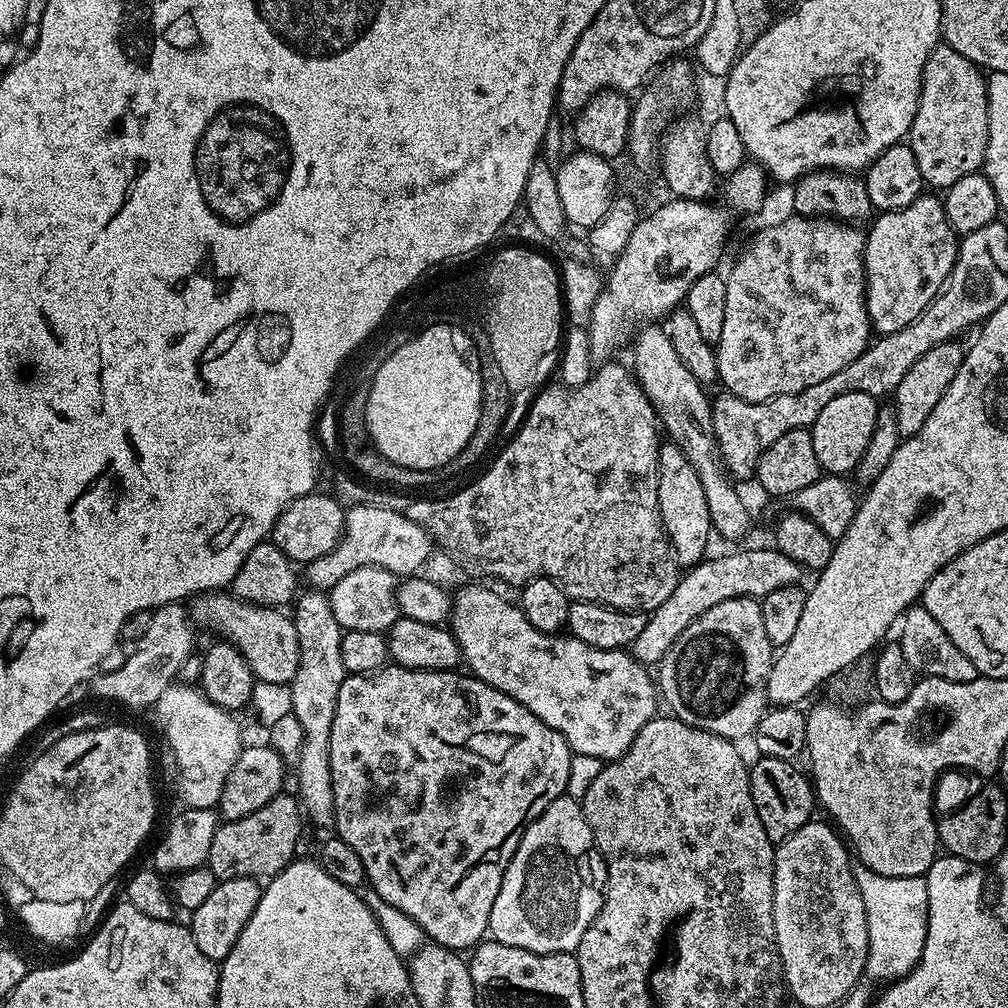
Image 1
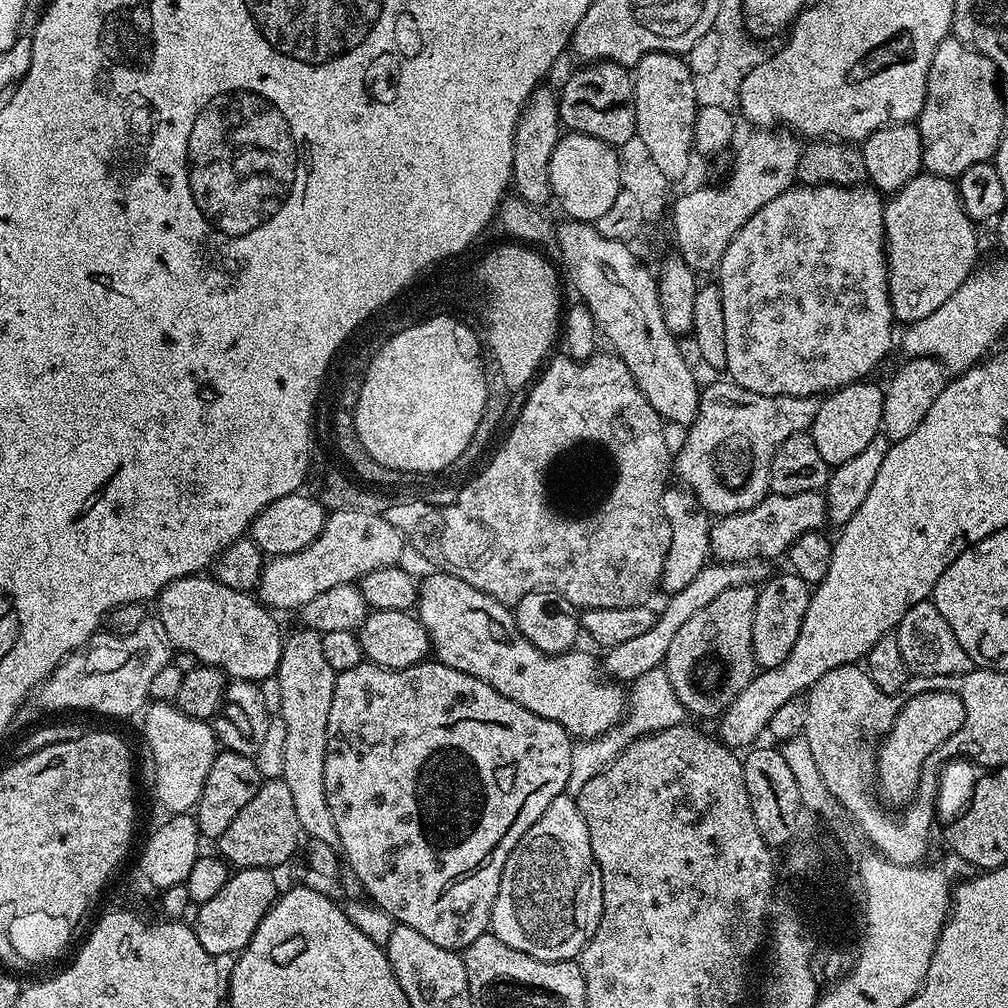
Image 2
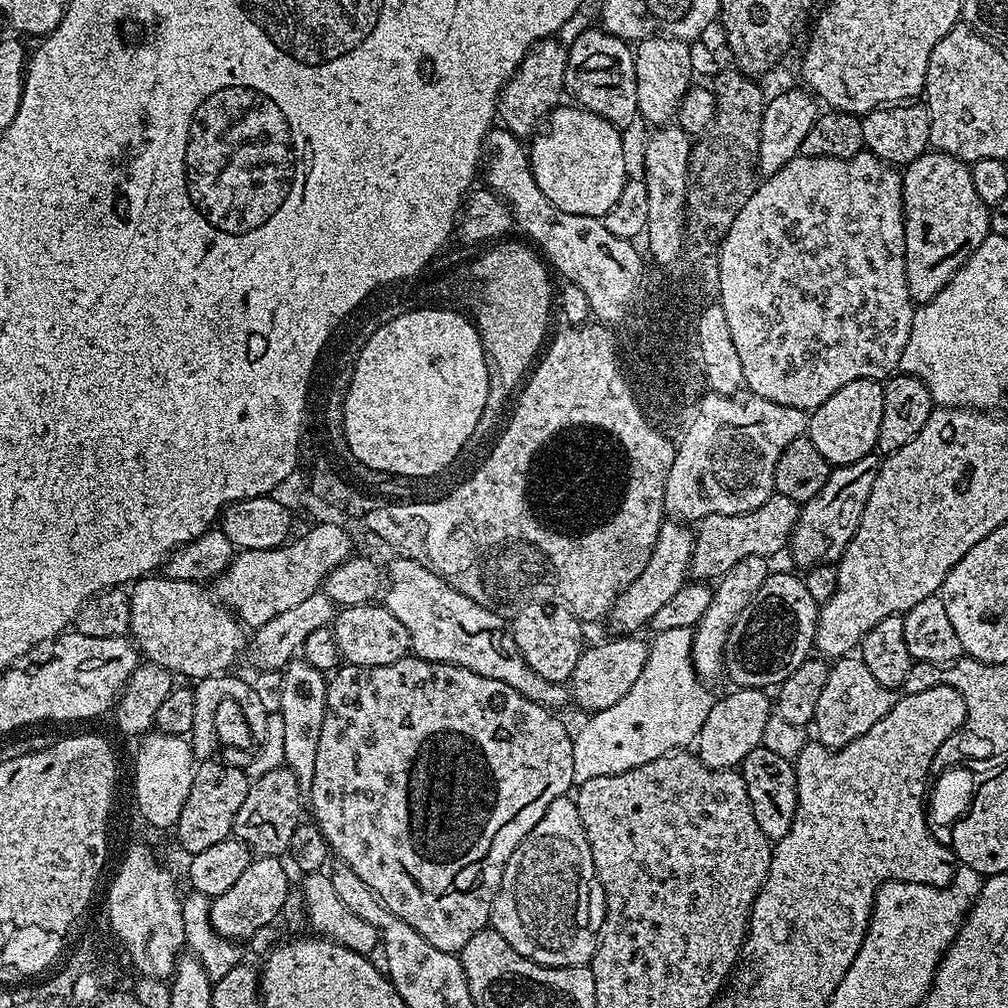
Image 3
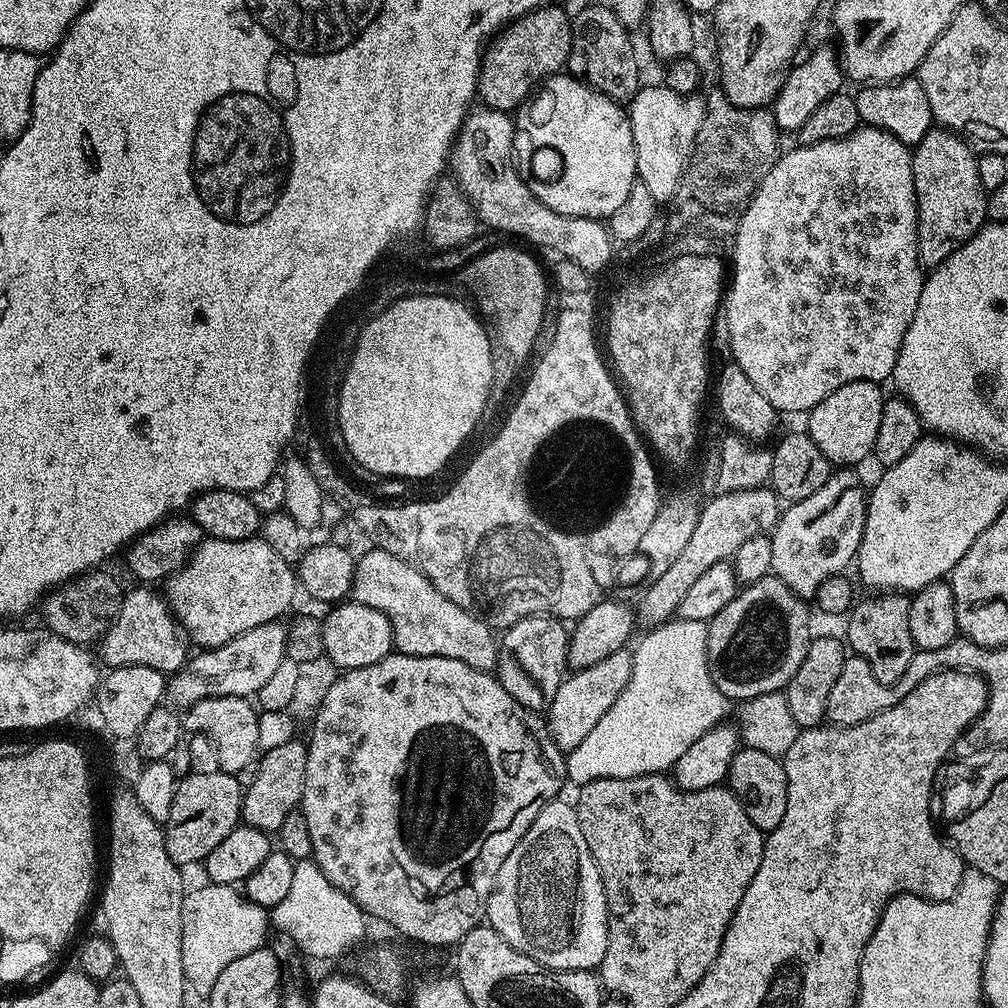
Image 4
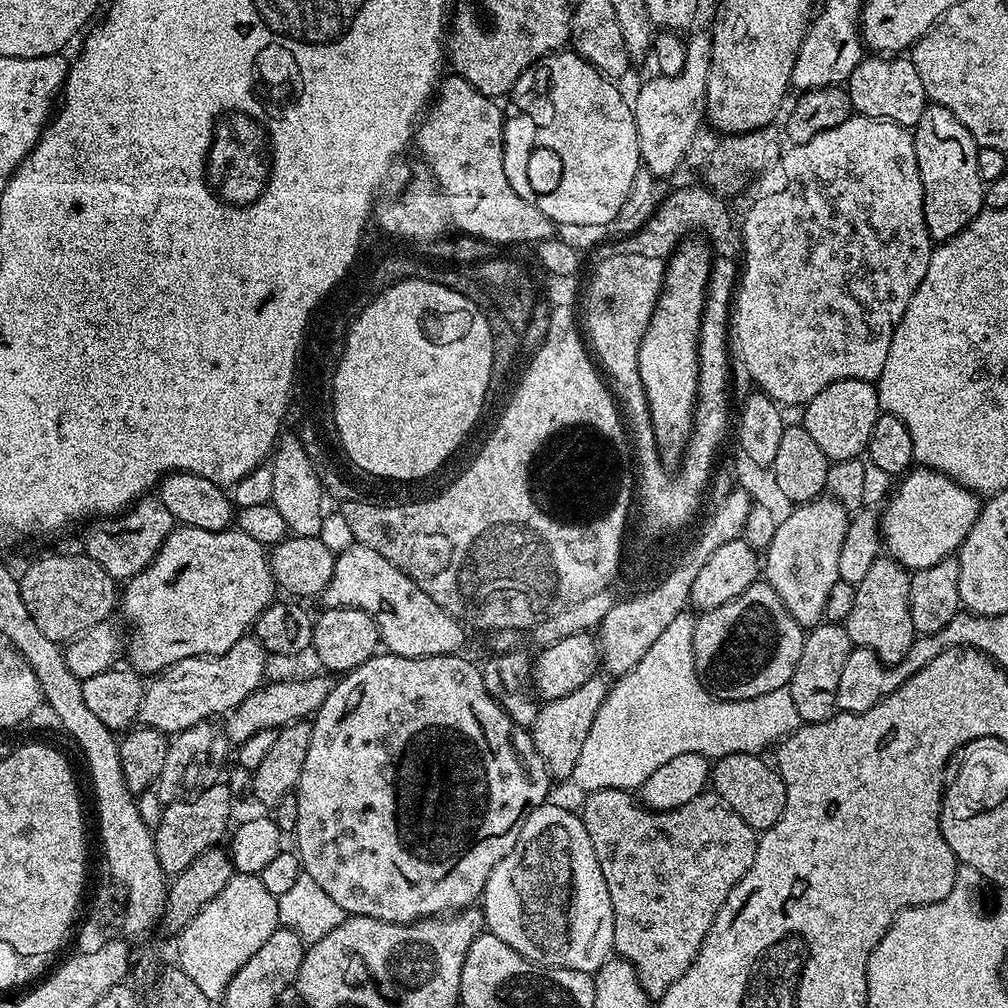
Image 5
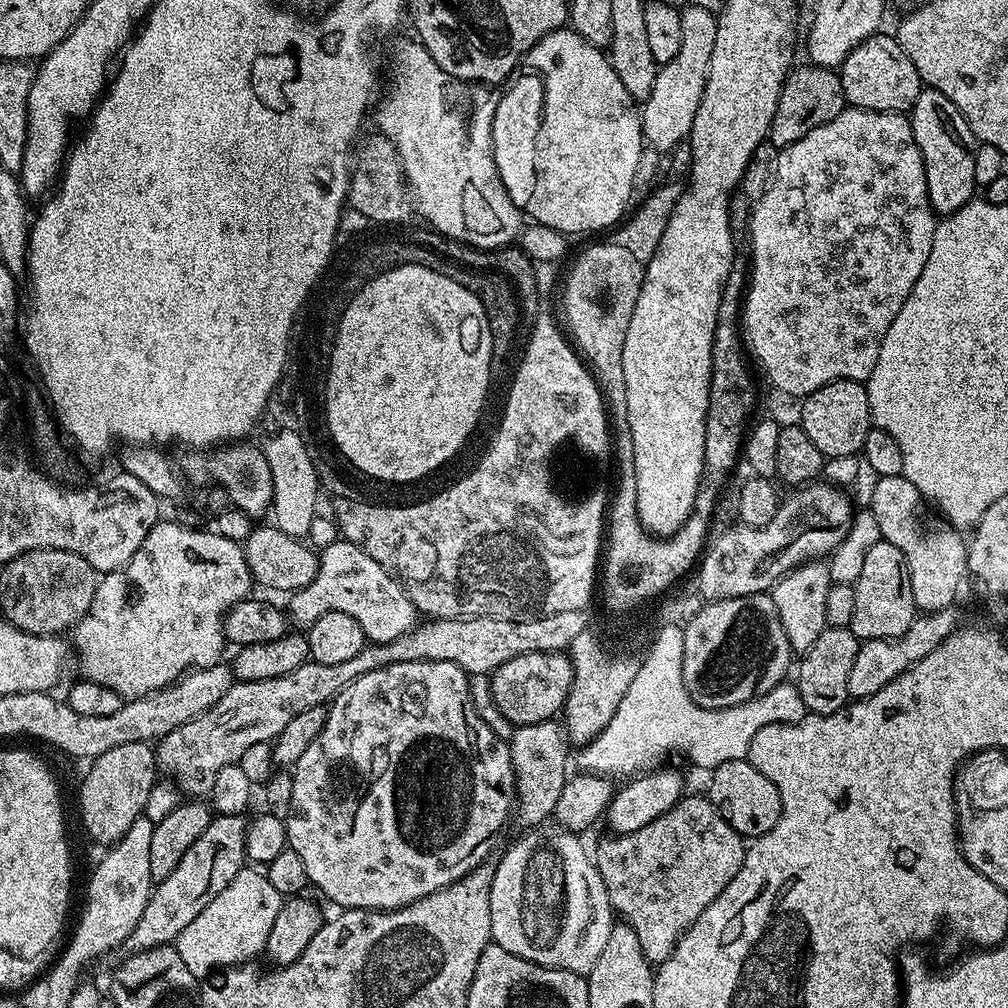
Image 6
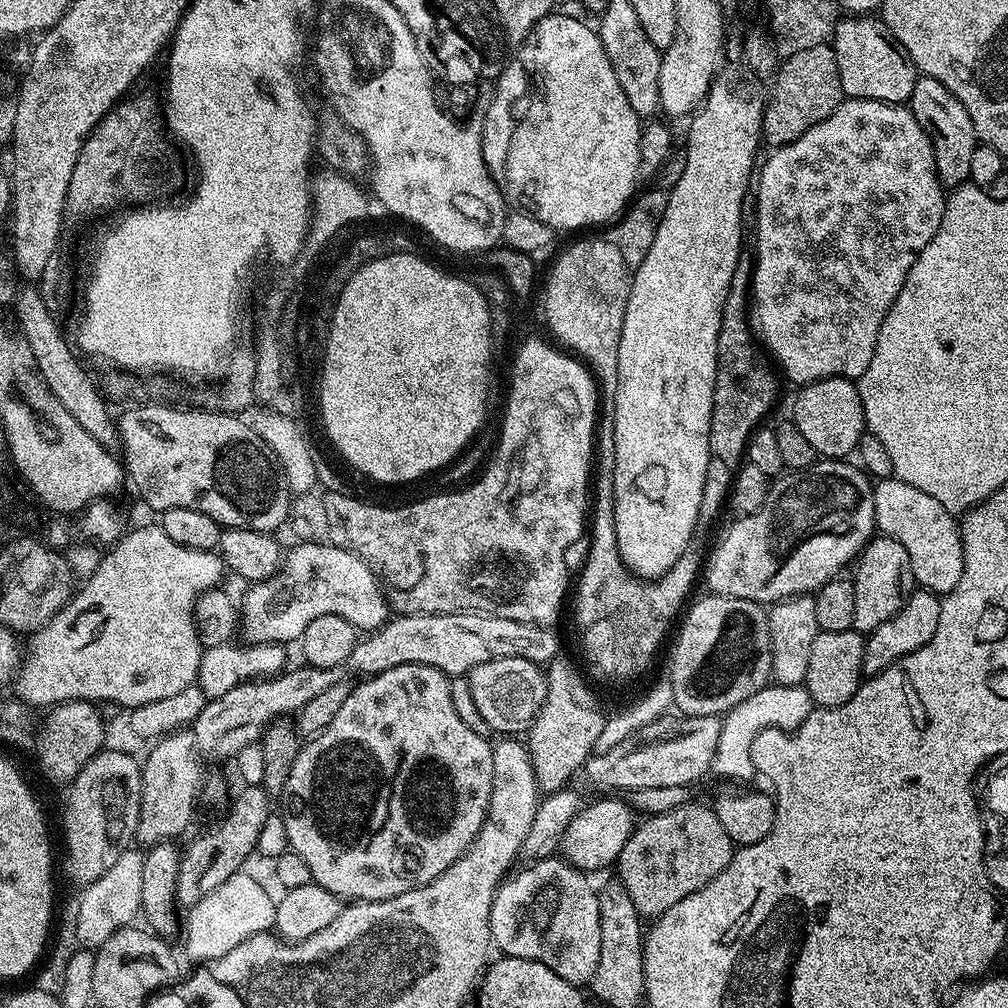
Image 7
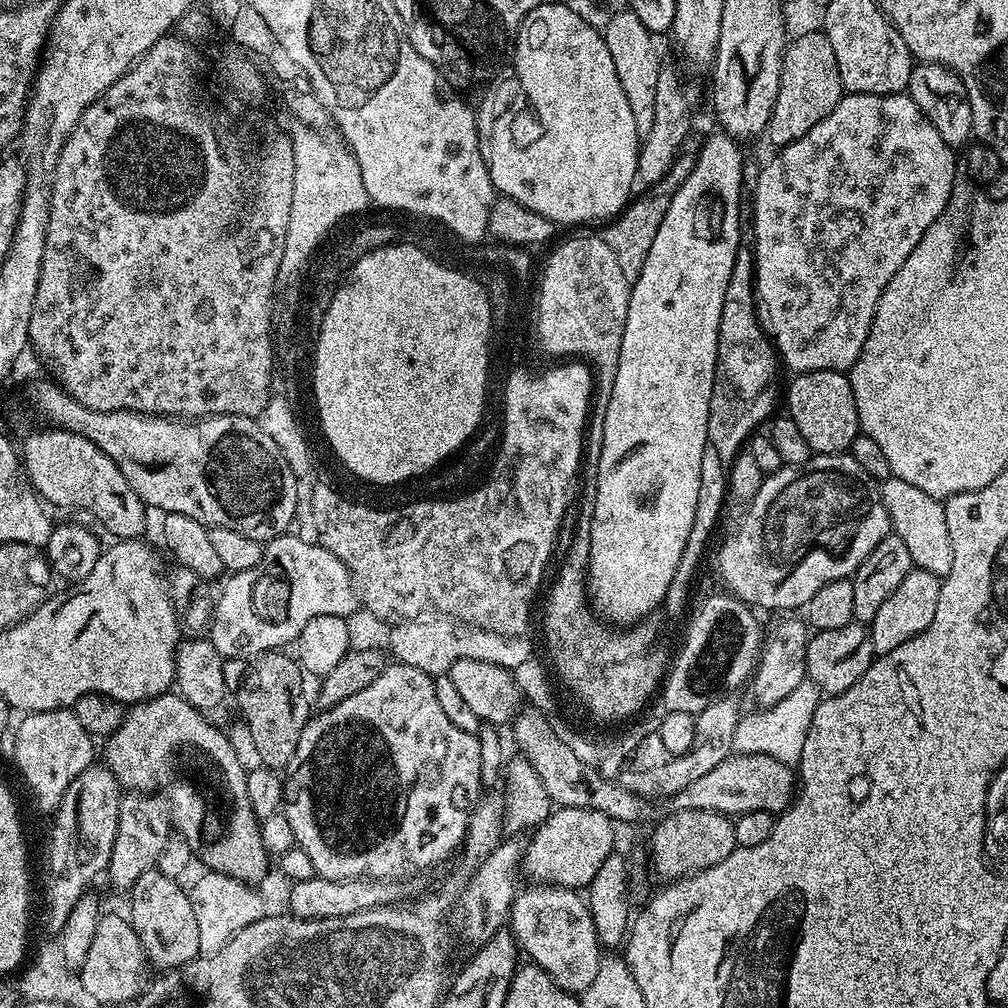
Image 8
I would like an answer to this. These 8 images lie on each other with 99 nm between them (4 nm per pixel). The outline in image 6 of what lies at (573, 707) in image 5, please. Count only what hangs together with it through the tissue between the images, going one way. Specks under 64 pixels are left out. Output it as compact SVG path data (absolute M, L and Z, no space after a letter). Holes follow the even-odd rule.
M555 719L543 720L537 724L522 724L513 731L508 749L516 771L518 816L520 812L524 826L539 826L555 813L564 782L570 776L568 748L570 744L565 729Z

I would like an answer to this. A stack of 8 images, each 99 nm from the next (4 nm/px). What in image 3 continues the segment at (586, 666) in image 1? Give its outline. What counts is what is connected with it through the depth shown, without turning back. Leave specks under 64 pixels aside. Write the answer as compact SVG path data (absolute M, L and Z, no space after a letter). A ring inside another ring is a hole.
M396 558L393 561L393 564L386 568L386 591L382 596L382 604L390 610L390 614L394 614L394 618L398 618L398 622L402 622L402 626L406 626L412 643L411 655L435 664L462 666L466 670L474 670L474 674L482 674L482 678L506 682L506 686L514 686L518 694L530 698L536 704L543 704L549 710L560 710L556 708L562 707L566 702L569 703L570 692L564 684L550 682L542 678L542 674L534 674L534 670L530 670L501 613L486 610L486 606L478 606L474 598L466 598L466 594L454 590L454 586L447 584L437 572L430 571L418 562L403 558Z

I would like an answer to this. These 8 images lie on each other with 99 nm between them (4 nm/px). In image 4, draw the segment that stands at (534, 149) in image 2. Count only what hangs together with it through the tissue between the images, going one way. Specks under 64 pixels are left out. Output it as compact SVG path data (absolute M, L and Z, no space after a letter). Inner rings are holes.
M563 7L535 8L527 16L519 16L508 27L500 29L484 49L480 61L480 77L476 80L478 96L483 107L502 110L509 114L515 113L515 108L531 94L535 84L543 85L549 76L557 75L567 65L571 52L572 21L565 14Z

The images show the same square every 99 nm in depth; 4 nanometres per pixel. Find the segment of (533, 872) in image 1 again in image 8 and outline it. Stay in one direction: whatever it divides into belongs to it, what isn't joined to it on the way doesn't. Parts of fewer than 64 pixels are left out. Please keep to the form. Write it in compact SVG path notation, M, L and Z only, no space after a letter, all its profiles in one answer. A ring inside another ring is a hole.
M536 884L519 893L512 902L510 931L517 945L528 955L527 959L537 964L562 990L583 994L598 975L602 949L588 909L585 897L579 891L559 888L556 884Z

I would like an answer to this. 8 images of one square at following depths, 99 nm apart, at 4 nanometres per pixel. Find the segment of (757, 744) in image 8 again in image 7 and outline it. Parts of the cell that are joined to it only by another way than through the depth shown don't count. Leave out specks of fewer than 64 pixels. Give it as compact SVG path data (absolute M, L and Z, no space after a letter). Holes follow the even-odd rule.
M769 683L768 687L758 690L758 694L750 694L746 702L734 706L723 713L720 721L720 737L714 750L711 771L720 776L729 776L732 780L744 780L750 773L750 742L754 742L754 734L767 728L781 728L784 732L792 732L812 713L814 705L808 689L803 684Z

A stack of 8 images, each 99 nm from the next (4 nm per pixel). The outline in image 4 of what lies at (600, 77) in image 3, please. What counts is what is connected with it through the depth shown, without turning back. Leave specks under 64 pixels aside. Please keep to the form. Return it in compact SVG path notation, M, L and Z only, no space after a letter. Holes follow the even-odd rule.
M589 2L582 14L571 17L572 52L568 56L567 71L578 80L583 80L594 90L606 94L617 102L631 101L640 91L640 64L632 49L629 29L616 17L607 3Z

